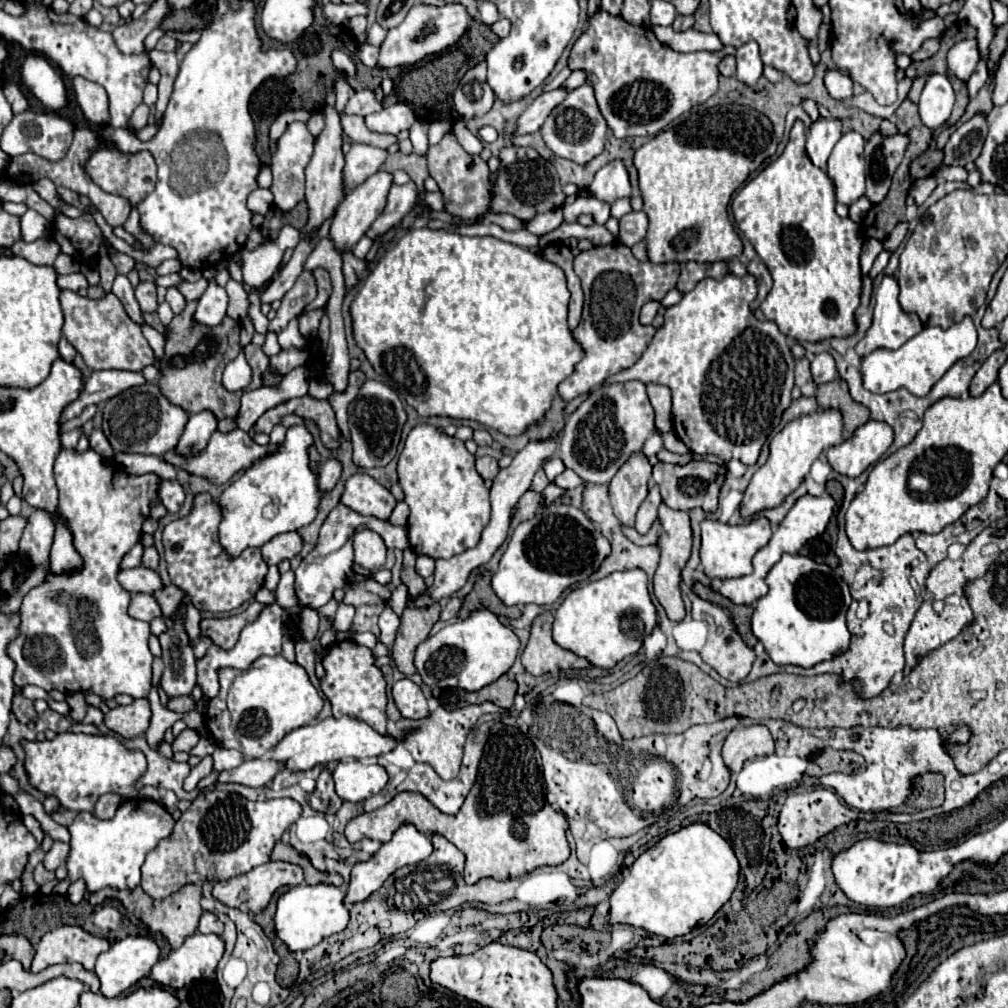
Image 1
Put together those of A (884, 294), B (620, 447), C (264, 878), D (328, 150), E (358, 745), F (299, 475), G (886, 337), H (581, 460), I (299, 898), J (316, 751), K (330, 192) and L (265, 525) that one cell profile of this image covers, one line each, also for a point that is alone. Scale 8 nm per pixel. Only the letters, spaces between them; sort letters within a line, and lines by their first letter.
A G
B H
C
D K
E J
F L
I

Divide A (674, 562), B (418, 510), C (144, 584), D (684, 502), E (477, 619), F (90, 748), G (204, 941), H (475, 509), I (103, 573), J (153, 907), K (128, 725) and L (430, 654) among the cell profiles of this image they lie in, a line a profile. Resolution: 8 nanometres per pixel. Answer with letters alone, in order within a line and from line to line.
A
B H
C
D
E L
F
G
I
J
K

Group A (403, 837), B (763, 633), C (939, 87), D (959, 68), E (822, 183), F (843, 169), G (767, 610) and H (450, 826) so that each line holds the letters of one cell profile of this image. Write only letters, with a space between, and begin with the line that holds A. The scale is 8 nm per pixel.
A
B G
C
D
E
F
H

